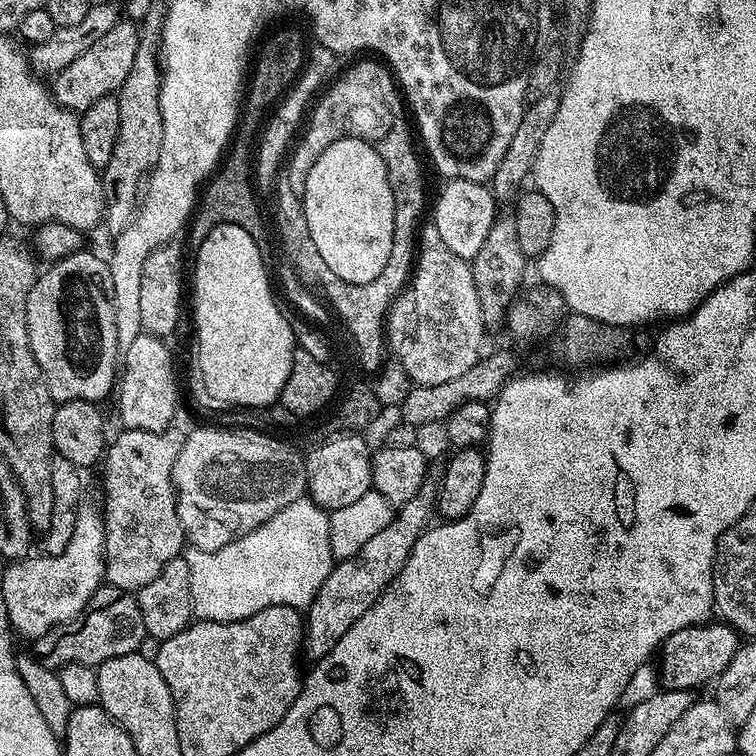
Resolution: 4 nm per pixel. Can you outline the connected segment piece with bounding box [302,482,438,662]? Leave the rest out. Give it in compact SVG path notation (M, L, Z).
M425 482L420 487L420 492L410 498L410 502L399 505L390 526L385 526L380 533L374 534L374 538L370 538L370 542L366 542L366 546L358 550L358 554L339 561L333 567L326 582L322 582L318 594L306 609L302 652L309 656L309 661L315 662L330 654L338 638L342 638L342 634L346 634L346 630L350 630L350 626L354 626L354 622L358 622L358 618L362 618L362 614L366 614L366 610L374 606L374 602L388 589L390 582L398 578L402 566L406 566L406 558L410 558L410 550L414 550L414 542L418 542L418 538L429 527L428 519L432 512L434 516L437 495L437 489Z

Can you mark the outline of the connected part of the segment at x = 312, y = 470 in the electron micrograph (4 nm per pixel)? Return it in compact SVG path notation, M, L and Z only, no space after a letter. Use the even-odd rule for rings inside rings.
M360 434L334 436L325 439L312 453L307 453L304 465L308 471L307 495L329 513L342 506L351 506L362 494L373 491L372 453Z

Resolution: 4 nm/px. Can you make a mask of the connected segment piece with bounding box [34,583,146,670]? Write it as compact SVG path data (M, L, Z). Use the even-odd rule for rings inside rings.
M105 583L93 594L79 616L56 628L51 628L36 639L34 655L47 668L53 670L64 668L68 664L99 666L110 658L140 652L142 648L140 643L143 640L146 640L146 633L142 622L142 610L138 606L135 595Z

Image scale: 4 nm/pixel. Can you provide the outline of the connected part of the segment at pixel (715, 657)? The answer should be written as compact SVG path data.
M705 622L695 624L686 630L678 630L670 634L670 638L662 645L664 652L664 684L665 689L695 690L703 684L711 685L730 666L730 658L740 648L742 637L735 628L723 622Z

